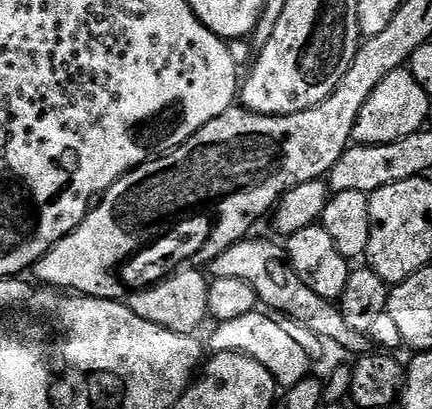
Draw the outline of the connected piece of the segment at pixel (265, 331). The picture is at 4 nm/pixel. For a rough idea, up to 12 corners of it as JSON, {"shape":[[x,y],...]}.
{"shape":[[261,310],[218,323],[212,353],[257,360],[288,390],[313,360]]}

